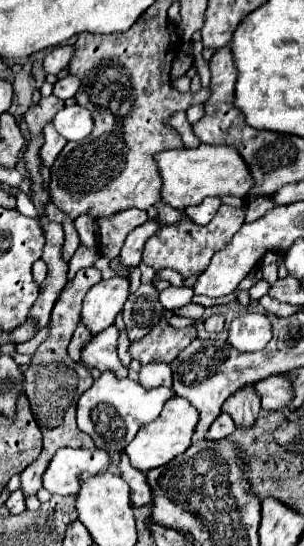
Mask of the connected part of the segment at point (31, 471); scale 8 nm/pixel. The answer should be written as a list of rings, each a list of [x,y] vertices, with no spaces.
[[[91,267],[91,269],[77,271],[75,279],[65,285],[63,297],[59,297],[59,301],[55,303],[55,309],[51,313],[51,333],[39,345],[37,353],[33,355],[33,359],[31,359],[31,363],[25,371],[25,377],[27,377],[25,393],[29,397],[33,417],[37,419],[39,429],[43,433],[43,451],[41,451],[41,455],[21,473],[21,491],[23,491],[25,497],[37,495],[37,491],[43,487],[43,473],[47,471],[47,465],[49,465],[51,457],[61,447],[95,447],[93,439],[87,433],[83,433],[75,423],[77,401],[79,401],[81,393],[87,391],[93,385],[93,377],[91,377],[91,371],[85,365],[75,363],[67,355],[67,345],[71,341],[71,335],[75,331],[77,321],[81,319],[81,301],[83,301],[85,293],[99,281],[101,281],[101,271],[97,267]]]

